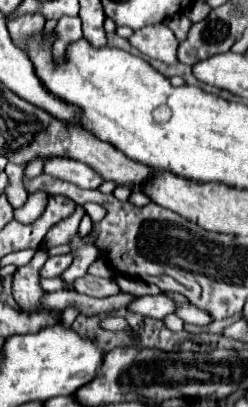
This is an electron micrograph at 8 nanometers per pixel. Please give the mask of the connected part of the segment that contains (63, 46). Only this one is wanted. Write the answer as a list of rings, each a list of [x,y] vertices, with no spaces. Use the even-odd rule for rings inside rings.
[[[62,16],[54,28],[54,42],[52,42],[52,58],[62,62],[66,58],[66,50],[70,44],[82,38],[82,20],[80,16]]]

